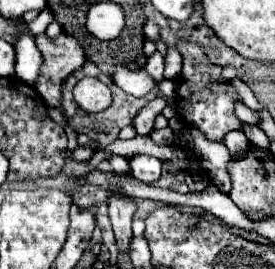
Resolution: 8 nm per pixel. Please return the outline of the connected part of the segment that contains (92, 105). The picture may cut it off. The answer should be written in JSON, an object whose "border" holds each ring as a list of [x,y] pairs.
{"border":[[[84,77],[74,87],[74,101],[86,113],[100,113],[110,107],[112,95],[110,95],[110,89],[102,81],[94,77]]]}

